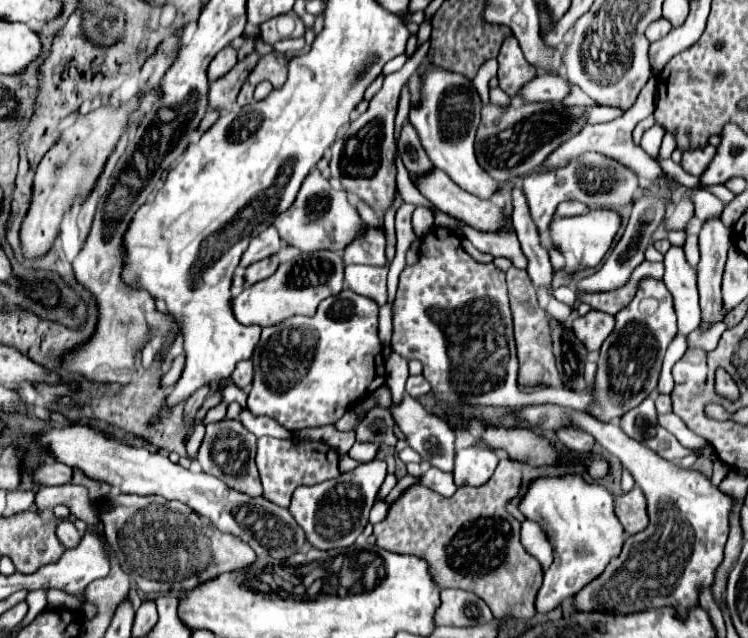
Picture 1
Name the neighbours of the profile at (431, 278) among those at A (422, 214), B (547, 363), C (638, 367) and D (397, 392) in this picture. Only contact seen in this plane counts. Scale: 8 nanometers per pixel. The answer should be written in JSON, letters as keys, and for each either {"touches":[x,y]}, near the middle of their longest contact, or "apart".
{"A":{"touches":[427,232]},"B":{"touches":[513,330]},"C":{"touches":[590,399]},"D":{"touches":[400,355]}}

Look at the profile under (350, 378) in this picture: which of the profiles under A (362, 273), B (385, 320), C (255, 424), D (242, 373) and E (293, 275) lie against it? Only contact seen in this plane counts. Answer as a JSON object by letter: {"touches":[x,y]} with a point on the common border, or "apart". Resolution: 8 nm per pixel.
{"A":{"touches":[362,295]},"B":{"touches":[378,327]},"C":{"touches":[270,417]},"D":{"touches":[252,371]},"E":{"touches":[303,314]}}

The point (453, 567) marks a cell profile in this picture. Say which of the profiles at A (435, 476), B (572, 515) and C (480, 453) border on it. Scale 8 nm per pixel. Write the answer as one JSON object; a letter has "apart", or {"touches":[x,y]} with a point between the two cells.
{"A":{"touches":[436,491]},"B":{"touches":[538,591]},"C":{"touches":[486,481]}}

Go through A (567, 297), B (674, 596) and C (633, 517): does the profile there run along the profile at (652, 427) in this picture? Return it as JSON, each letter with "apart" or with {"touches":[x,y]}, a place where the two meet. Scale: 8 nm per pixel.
{"A":"apart","B":{"touches":[645,446]},"C":"apart"}

